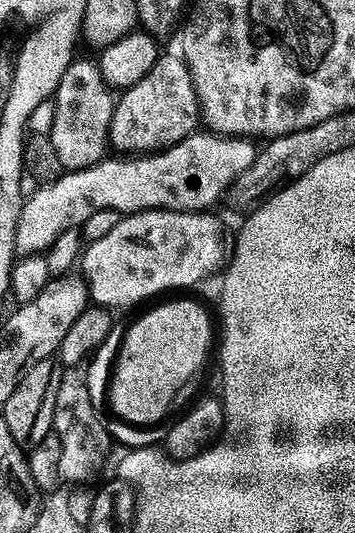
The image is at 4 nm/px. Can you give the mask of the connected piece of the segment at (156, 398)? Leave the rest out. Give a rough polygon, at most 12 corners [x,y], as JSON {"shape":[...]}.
{"shape":[[178,298],[118,350],[111,408],[160,421],[205,364],[210,314]]}

